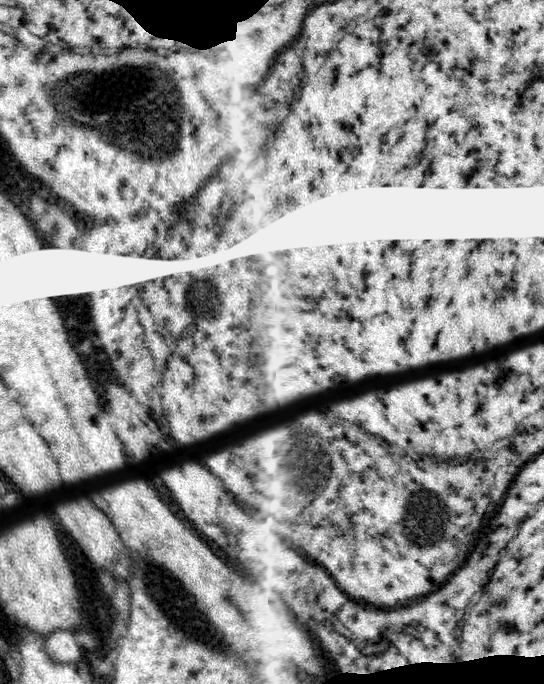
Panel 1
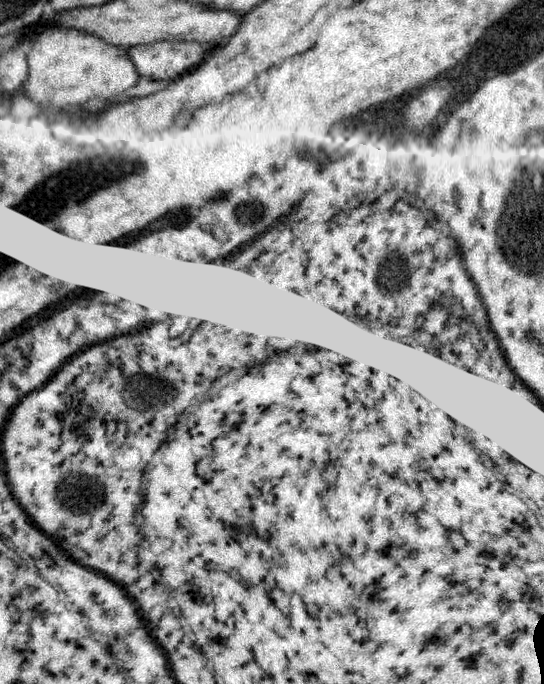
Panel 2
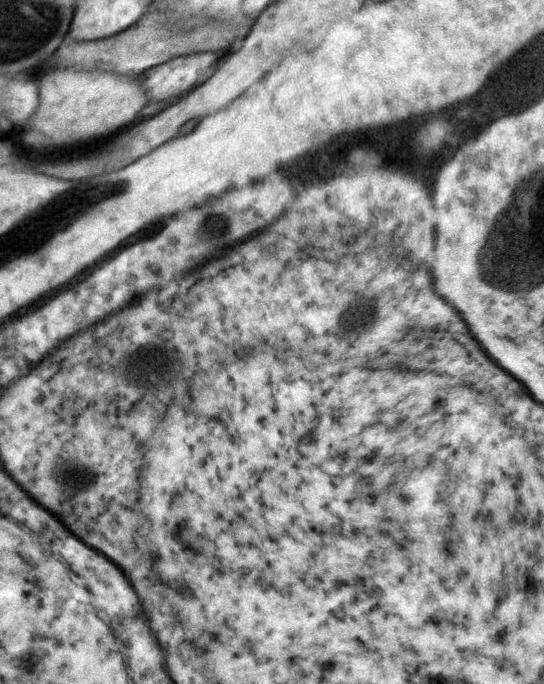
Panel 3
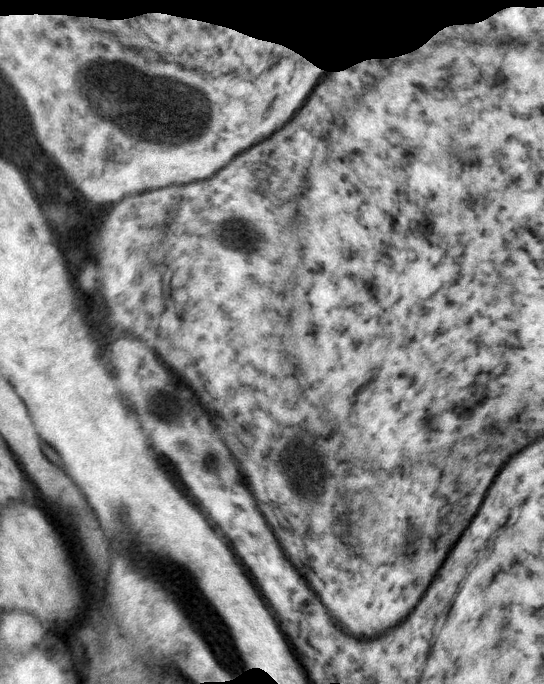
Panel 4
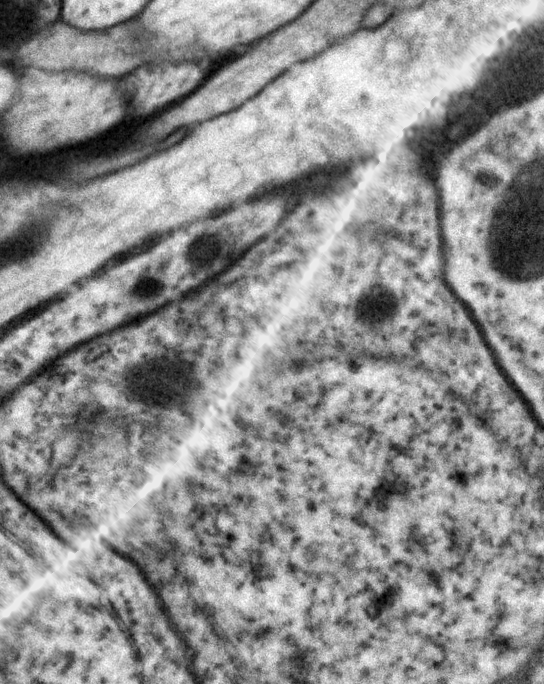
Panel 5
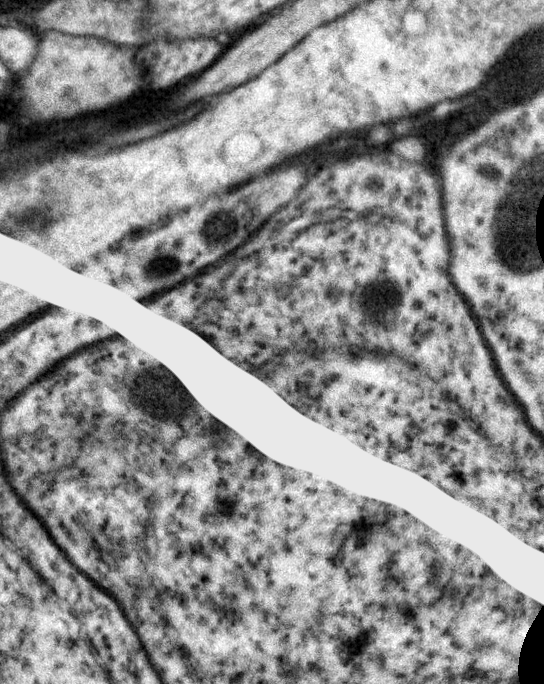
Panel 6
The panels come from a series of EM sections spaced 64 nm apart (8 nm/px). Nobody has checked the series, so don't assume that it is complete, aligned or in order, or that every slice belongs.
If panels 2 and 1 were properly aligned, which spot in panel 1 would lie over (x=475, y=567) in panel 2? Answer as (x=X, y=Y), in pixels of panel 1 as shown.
(x=436, y=87)

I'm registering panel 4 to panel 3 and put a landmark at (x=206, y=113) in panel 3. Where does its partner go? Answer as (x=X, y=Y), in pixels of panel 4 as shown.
(x=37, y=434)

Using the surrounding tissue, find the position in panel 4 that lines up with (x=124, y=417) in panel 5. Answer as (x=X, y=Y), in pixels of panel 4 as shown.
(x=341, y=496)

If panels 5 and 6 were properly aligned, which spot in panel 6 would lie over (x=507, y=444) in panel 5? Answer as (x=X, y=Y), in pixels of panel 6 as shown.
(x=502, y=448)

